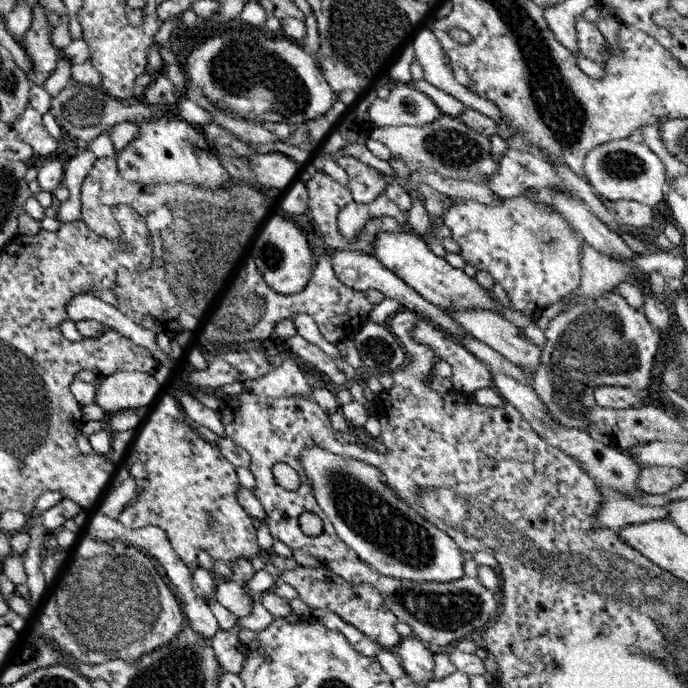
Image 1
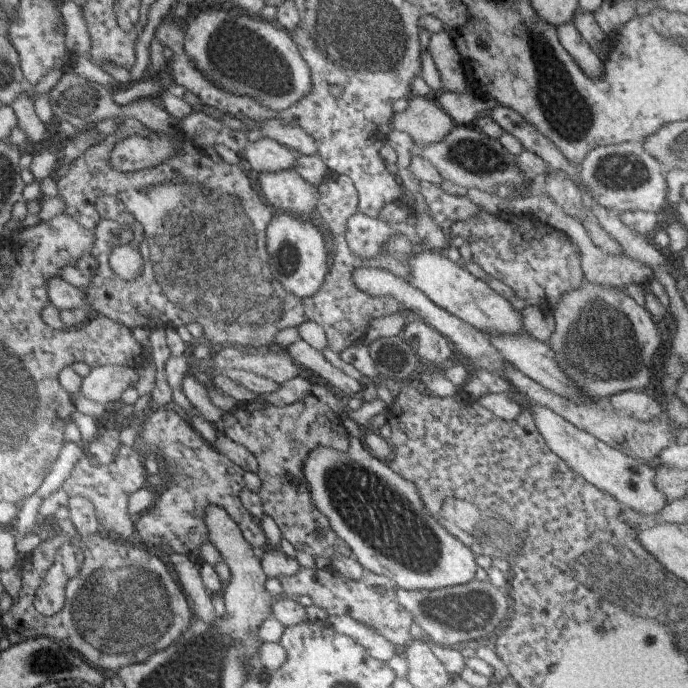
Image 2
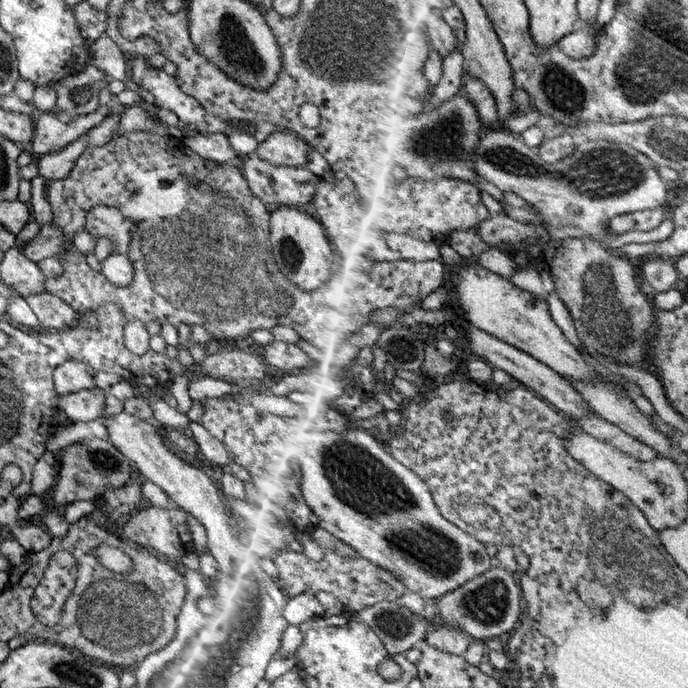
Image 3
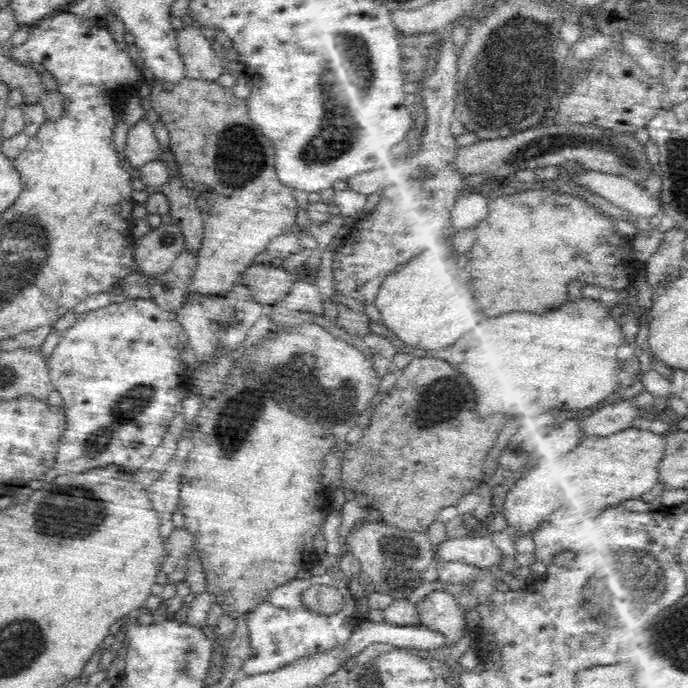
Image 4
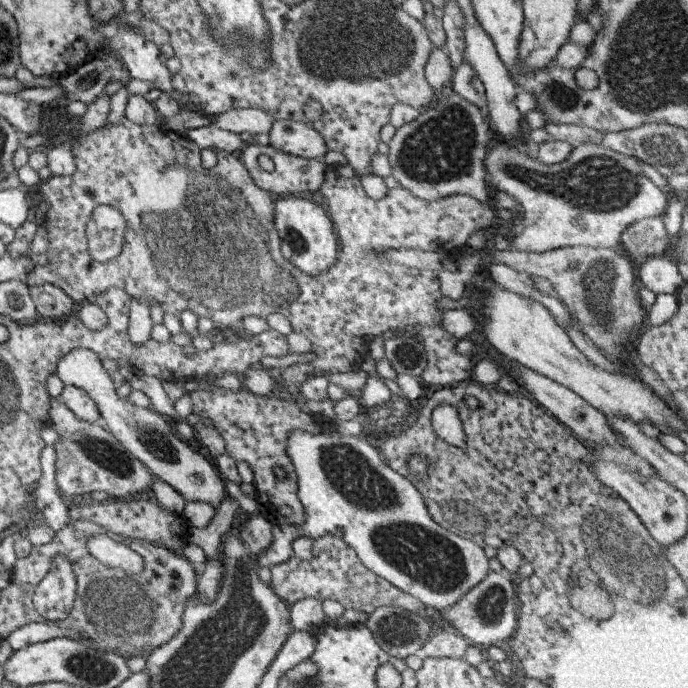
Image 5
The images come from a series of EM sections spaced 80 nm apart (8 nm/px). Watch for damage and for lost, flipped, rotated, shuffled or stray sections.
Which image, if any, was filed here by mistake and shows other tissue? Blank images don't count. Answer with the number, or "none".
4

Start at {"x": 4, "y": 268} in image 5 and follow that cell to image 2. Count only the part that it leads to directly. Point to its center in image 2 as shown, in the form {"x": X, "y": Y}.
{"x": 62, "y": 297}

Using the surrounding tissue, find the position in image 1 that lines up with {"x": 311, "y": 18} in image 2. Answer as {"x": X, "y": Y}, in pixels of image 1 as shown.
{"x": 321, "y": 25}

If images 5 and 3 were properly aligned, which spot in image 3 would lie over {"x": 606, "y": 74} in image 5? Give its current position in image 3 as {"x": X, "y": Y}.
{"x": 609, "y": 67}

